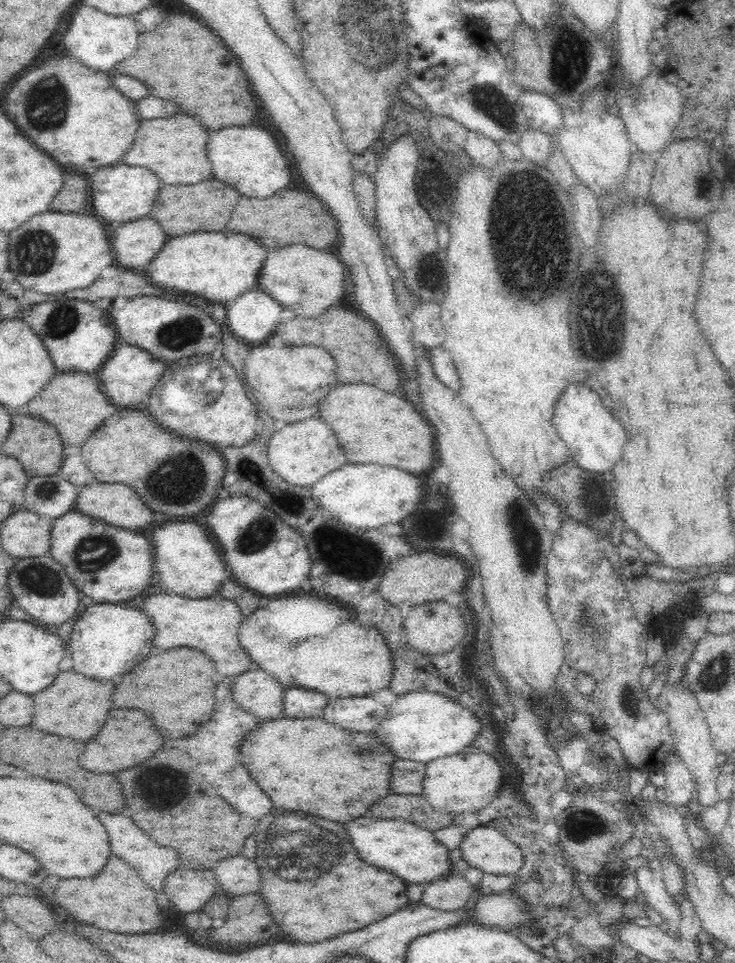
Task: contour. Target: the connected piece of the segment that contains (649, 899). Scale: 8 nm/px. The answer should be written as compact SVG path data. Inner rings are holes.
M654 858L638 866L634 876L640 898L653 907L672 928L677 925L680 921L679 906L674 903L672 895L666 892L661 859Z

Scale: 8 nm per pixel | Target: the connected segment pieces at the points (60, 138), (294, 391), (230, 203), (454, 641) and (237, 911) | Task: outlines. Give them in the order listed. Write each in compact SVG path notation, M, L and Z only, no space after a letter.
M71 57L48 60L46 64L26 72L9 88L6 114L28 138L32 138L32 143L48 153L65 169L80 168L90 172L100 167L114 165L130 148L140 118L137 114L136 101L128 99L112 87L111 80L111 74L93 72Z
M264 344L252 346L252 350L246 356L243 364L242 379L245 383L246 390L250 390L252 400L256 406L260 406L259 410L266 410L272 418L278 420L286 420L288 422L300 422L304 418L316 416L318 414L318 404L320 400L324 400L324 396L338 384L336 378L336 364L332 360L332 356L316 346L282 346L282 348L274 348Z
M204 180L200 184L164 186L158 192L150 218L154 218L162 230L170 236L182 236L188 232L222 232L230 220L230 212L236 206L240 194L220 180Z
M432 601L416 605L405 610L402 622L401 636L408 643L408 647L428 654L431 658L450 654L454 646L458 646L464 638L464 619L458 608L451 608L442 601Z
M256 892L231 897L225 918L211 928L206 928L206 939L214 942L217 946L220 944L226 947L239 946L240 944L256 946L272 942L272 938L281 933L280 927L274 922L272 915L268 913L264 897L260 892Z

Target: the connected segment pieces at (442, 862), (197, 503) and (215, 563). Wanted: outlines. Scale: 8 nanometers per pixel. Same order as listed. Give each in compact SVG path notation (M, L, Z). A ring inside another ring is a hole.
M356 818L346 824L348 836L364 862L374 864L407 883L427 885L459 871L448 861L448 849L432 835L432 832L417 824L402 819Z
M119 408L95 430L92 436L81 445L82 460L94 475L103 483L122 482L136 491L154 512L164 512L170 516L186 516L200 512L206 504L216 500L216 489L221 487L224 478L224 461L220 448L200 439L178 438L174 440L170 431L165 431L151 418L148 412L122 410Z
M196 522L164 524L147 540L153 546L154 582L169 594L204 599L217 593L225 580L232 580L215 540Z

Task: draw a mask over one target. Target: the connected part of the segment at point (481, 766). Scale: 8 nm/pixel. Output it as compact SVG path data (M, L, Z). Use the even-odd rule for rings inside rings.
M464 750L426 763L422 796L437 811L454 816L475 813L503 796L502 768L498 761L482 751Z

